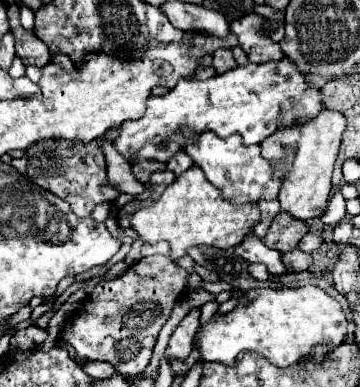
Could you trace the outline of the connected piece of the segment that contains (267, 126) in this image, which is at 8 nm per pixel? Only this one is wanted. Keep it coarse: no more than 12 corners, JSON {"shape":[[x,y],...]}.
{"shape":[[289,59],[179,79],[119,125],[127,163],[167,163],[205,131],[261,143],[315,117]]}

